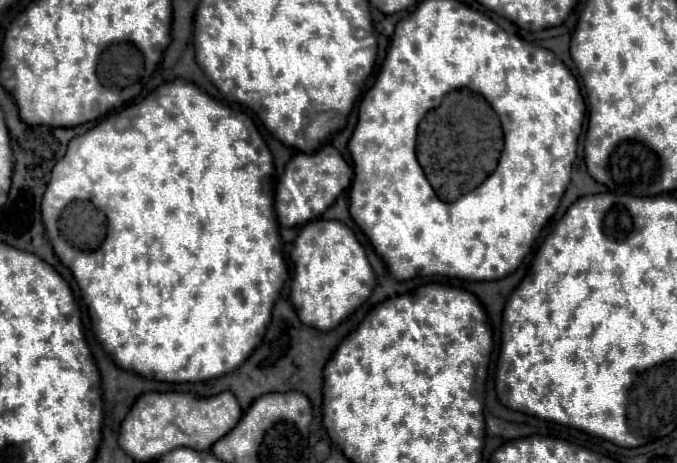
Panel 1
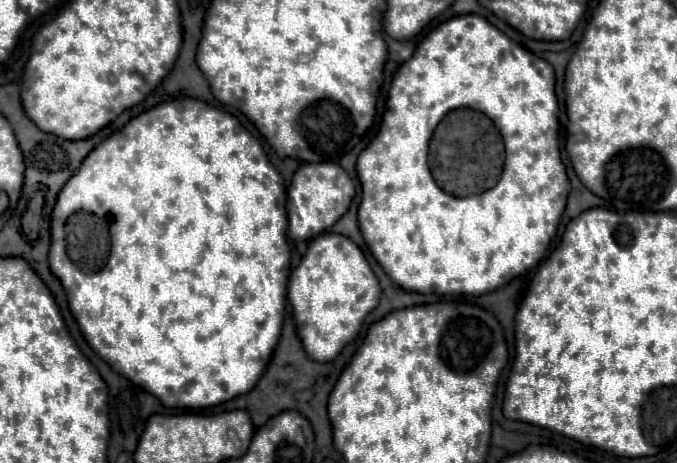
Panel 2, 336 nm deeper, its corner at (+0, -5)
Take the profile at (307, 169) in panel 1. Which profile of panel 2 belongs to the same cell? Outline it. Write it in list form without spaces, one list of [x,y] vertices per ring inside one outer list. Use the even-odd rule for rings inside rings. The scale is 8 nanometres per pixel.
[[[303,163],[288,189],[288,237],[294,241],[307,241],[327,229],[349,209],[355,187],[347,171],[338,163]]]

